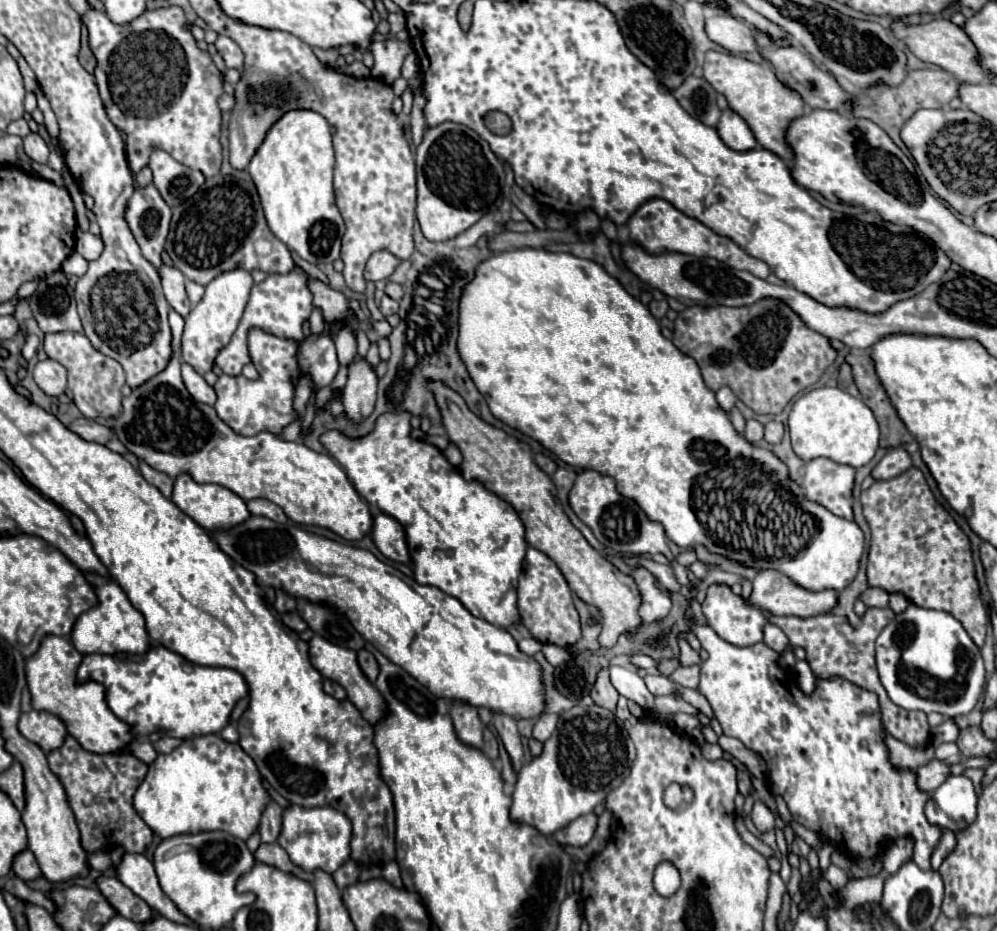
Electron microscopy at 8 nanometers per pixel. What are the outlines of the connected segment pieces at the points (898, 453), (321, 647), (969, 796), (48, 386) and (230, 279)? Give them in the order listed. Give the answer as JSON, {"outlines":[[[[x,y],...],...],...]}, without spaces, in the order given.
{"outlines":[[[[896,447],[896,449],[890,449],[882,457],[882,461],[872,469],[872,477],[874,479],[892,479],[892,477],[898,477],[900,473],[904,473],[910,467],[912,467],[910,453],[902,447]]],[[[314,635],[310,641],[308,641],[308,657],[310,657],[310,663],[322,673],[322,677],[328,677],[336,683],[340,683],[346,693],[348,693],[348,699],[360,709],[362,717],[366,717],[366,721],[370,721],[372,725],[378,723],[378,719],[382,719],[384,711],[386,711],[386,703],[382,701],[382,695],[376,691],[376,687],[366,681],[366,677],[362,677],[362,671],[358,669],[358,661],[356,661],[356,653],[352,649],[346,649],[346,647],[338,647],[318,635]]],[[[950,775],[936,791],[930,793],[926,803],[926,819],[930,825],[960,831],[976,817],[976,791],[972,781],[964,775]]],[[[52,359],[40,361],[34,367],[34,381],[46,395],[58,397],[66,389],[66,369]]],[[[232,269],[220,273],[206,285],[202,301],[184,317],[186,325],[182,333],[182,359],[190,363],[200,375],[212,369],[218,349],[222,349],[222,345],[226,345],[226,341],[230,341],[230,337],[234,335],[234,329],[238,327],[238,321],[242,319],[244,307],[248,303],[252,285],[252,275],[246,269]]]]}

